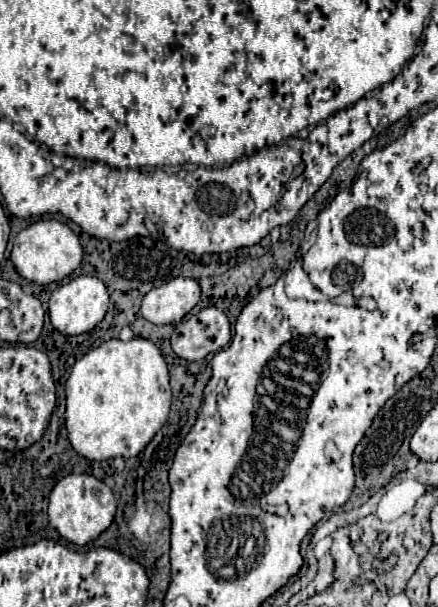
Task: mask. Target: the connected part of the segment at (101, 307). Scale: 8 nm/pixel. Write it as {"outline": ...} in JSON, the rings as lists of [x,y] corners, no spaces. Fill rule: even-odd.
{"outline":[[[80,275],[64,285],[60,285],[56,291],[52,291],[48,299],[48,315],[54,325],[64,335],[80,335],[86,331],[92,331],[106,315],[108,309],[108,291],[106,285],[92,275]]]}

